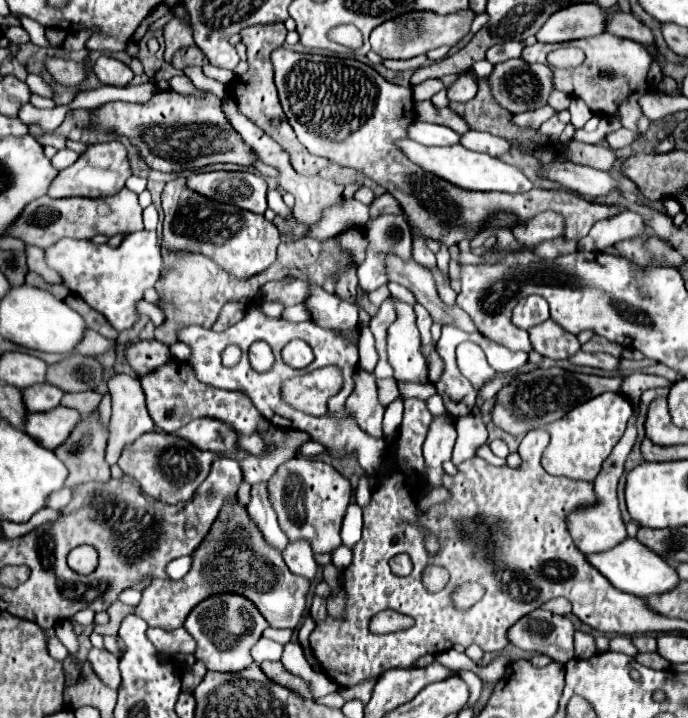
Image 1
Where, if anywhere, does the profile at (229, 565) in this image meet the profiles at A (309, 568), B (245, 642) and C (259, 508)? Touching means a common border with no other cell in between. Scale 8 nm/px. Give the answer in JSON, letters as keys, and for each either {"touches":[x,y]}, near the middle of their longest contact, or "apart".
{"A":{"touches":[291,571]},"B":{"touches":[234,592]},"C":{"touches":[260,533]}}

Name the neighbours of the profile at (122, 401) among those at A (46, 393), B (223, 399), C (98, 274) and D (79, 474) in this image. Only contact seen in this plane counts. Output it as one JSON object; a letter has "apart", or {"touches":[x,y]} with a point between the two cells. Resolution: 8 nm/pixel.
{"A":"apart","B":{"touches":[145,403]},"C":"apart","D":{"touches":[106,445]}}

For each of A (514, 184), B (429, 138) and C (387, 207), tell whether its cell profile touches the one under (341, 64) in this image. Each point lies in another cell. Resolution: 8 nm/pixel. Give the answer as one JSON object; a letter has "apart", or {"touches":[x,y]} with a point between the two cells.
{"A":{"touches":[451,182]},"B":{"touches":[408,127]},"C":{"touches":[396,200]}}

